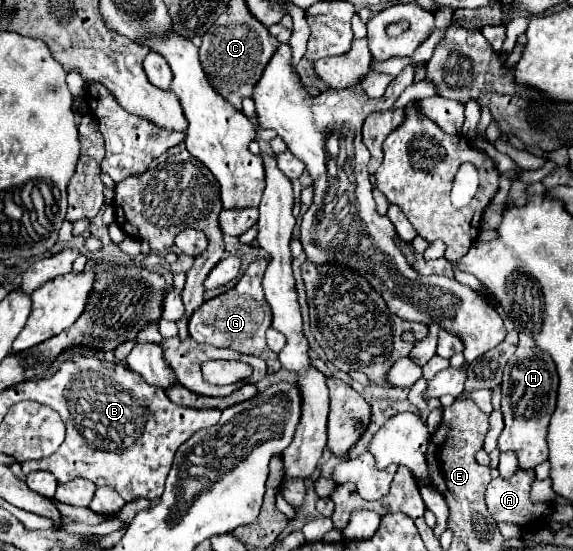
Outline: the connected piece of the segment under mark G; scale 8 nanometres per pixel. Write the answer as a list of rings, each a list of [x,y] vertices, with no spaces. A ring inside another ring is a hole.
[[[256,259],[246,273],[242,275],[242,279],[238,281],[236,287],[232,287],[230,291],[222,293],[216,299],[206,301],[192,317],[190,317],[190,337],[198,343],[208,343],[214,347],[228,347],[234,349],[238,353],[244,355],[254,355],[254,357],[262,357],[270,369],[278,371],[280,369],[280,361],[278,355],[272,353],[264,341],[264,333],[272,323],[272,313],[268,303],[264,301],[264,291],[262,291],[262,275],[264,275],[264,267],[268,265],[266,259]],[[260,309],[264,313],[262,321],[260,321]]]

